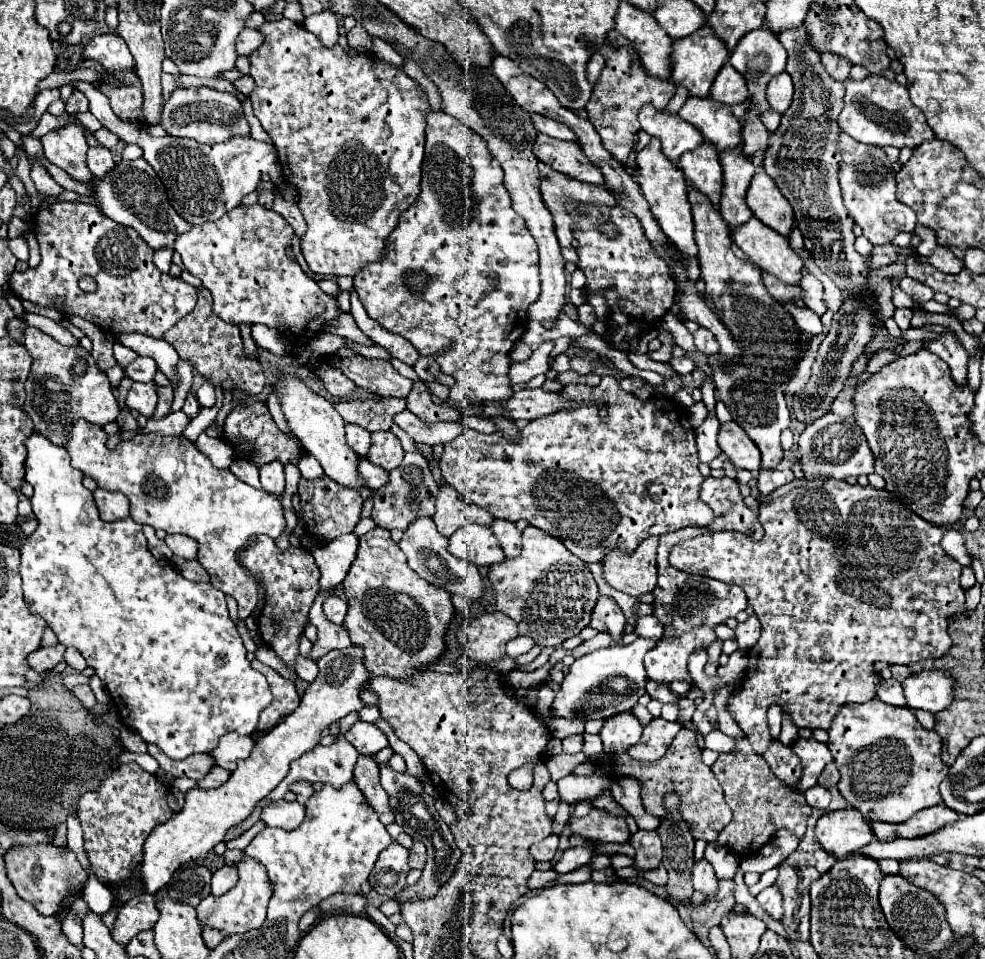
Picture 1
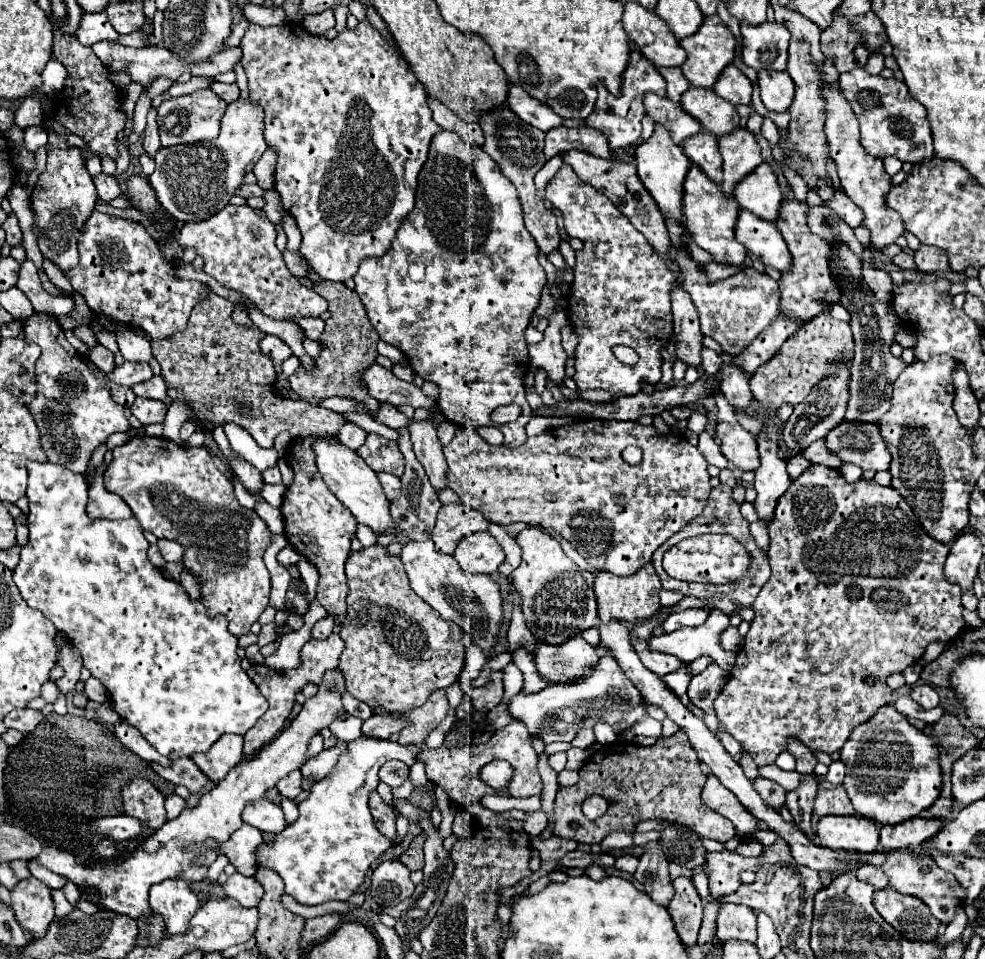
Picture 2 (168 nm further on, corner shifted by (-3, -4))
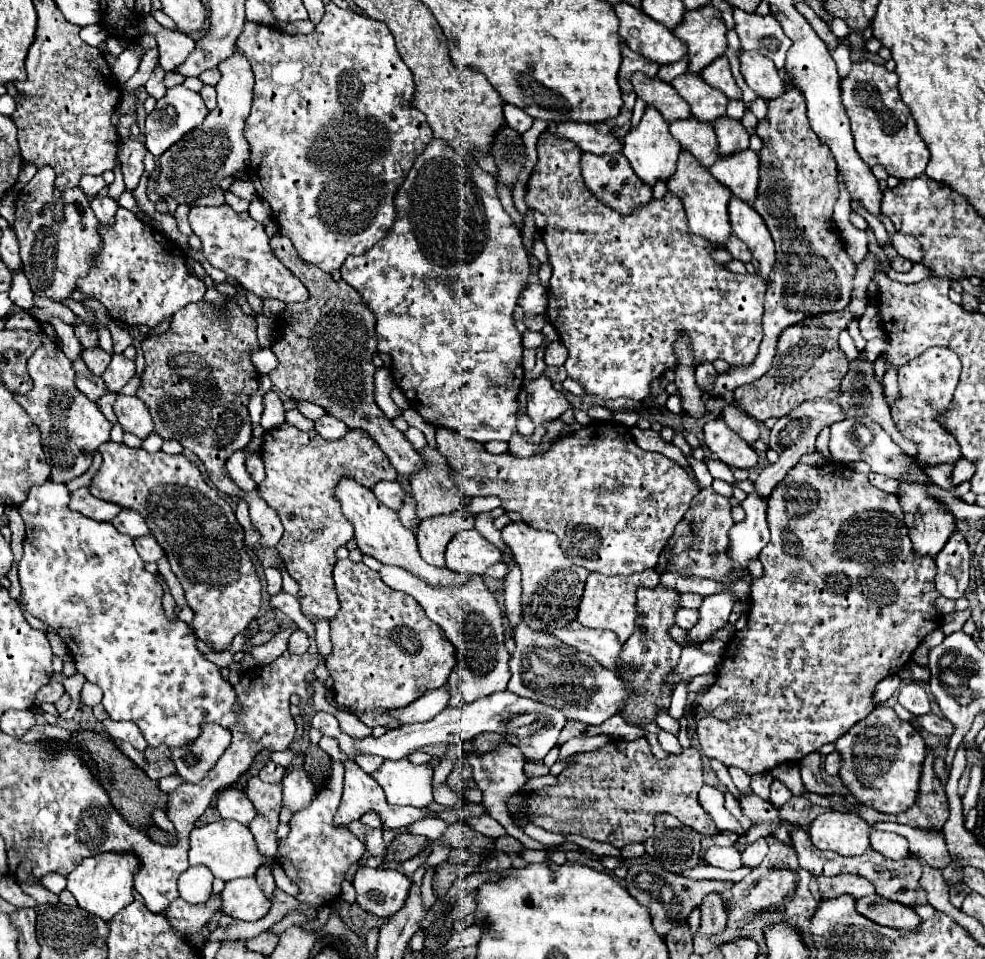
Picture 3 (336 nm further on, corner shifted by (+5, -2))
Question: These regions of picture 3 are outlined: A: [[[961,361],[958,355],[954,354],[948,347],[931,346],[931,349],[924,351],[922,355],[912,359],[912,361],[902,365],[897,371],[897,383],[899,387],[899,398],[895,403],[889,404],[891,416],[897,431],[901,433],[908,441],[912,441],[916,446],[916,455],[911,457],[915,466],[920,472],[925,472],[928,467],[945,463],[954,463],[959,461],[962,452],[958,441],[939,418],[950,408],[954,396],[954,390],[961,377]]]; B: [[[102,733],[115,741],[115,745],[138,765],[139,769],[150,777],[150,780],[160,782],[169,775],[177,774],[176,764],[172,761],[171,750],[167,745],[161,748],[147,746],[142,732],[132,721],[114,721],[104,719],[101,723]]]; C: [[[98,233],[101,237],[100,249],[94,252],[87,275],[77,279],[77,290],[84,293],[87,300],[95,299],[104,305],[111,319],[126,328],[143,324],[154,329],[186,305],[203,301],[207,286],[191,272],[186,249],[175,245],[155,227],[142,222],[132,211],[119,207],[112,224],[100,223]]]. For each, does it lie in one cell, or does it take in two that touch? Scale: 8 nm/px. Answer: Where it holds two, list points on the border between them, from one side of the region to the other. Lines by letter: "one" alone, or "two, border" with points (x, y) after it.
A: one
B: two, border (115, 742), (125, 741), (138, 750), (143, 750), (147, 747)
C: one

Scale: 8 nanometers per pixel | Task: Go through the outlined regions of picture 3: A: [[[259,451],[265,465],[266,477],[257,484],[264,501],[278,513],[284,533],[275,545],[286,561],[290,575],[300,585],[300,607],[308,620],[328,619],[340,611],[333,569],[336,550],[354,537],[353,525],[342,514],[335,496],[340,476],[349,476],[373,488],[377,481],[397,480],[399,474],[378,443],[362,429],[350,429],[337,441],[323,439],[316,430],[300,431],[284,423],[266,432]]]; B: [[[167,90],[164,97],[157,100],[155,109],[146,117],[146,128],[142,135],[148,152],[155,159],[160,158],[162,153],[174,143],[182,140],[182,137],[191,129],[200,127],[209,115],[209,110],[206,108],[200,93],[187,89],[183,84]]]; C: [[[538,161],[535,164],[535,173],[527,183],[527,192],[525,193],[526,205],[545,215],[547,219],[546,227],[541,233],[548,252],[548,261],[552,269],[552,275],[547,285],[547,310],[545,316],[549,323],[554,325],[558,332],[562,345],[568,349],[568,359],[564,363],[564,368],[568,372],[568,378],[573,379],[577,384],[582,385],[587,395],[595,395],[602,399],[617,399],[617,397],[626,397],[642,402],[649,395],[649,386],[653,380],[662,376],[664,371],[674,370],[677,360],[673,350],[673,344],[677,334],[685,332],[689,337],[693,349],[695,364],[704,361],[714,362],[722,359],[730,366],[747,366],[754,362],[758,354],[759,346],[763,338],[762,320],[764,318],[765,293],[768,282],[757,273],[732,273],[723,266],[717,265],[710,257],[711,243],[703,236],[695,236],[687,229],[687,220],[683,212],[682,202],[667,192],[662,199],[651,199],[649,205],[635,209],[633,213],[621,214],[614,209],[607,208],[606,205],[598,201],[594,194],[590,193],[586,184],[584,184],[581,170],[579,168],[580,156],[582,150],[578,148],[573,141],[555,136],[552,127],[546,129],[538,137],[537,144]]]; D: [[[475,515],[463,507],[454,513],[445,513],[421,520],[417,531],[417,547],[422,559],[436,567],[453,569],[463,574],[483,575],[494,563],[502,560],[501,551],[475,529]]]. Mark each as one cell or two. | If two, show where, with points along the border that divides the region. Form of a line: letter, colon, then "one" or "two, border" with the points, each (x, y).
A: one
B: one
C: one
D: two, border (474, 528), (458, 532), (447, 543), (444, 552), (444, 562), (446, 565)

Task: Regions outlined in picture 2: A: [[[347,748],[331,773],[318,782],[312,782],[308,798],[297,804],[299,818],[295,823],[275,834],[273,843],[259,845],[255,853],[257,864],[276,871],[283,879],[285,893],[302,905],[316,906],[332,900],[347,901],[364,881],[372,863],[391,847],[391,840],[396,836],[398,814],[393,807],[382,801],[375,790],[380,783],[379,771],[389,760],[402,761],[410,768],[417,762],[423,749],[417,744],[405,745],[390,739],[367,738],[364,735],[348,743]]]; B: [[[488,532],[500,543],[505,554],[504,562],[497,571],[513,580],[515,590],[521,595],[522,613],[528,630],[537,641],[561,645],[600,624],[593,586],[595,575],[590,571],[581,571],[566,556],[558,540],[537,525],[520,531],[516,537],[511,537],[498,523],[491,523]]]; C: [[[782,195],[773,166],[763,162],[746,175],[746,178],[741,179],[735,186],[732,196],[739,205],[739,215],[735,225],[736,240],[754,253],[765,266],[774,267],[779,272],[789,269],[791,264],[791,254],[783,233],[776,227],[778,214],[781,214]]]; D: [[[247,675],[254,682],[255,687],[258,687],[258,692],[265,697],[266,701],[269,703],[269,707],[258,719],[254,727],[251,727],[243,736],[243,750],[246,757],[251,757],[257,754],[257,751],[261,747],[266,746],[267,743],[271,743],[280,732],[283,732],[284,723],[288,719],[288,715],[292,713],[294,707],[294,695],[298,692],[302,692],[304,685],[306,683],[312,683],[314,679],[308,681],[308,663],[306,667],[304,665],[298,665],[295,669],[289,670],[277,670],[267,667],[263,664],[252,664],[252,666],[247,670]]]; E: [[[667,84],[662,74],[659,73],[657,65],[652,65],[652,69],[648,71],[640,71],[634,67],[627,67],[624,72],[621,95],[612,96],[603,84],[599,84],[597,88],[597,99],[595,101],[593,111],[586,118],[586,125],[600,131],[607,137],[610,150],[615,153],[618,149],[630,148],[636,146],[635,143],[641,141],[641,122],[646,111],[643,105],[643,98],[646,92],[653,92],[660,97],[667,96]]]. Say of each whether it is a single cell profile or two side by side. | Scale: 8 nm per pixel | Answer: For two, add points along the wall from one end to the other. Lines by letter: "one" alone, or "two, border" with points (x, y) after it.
A: two, border (374, 790), (368, 796), (368, 809), (371, 819), (373, 824), (391, 839)
B: two, border (515, 537), (515, 542), (521, 551), (521, 561), (510, 574), (511, 577)
C: two, border (739, 208), (746, 208), (760, 218), (775, 224)
D: one
E: one

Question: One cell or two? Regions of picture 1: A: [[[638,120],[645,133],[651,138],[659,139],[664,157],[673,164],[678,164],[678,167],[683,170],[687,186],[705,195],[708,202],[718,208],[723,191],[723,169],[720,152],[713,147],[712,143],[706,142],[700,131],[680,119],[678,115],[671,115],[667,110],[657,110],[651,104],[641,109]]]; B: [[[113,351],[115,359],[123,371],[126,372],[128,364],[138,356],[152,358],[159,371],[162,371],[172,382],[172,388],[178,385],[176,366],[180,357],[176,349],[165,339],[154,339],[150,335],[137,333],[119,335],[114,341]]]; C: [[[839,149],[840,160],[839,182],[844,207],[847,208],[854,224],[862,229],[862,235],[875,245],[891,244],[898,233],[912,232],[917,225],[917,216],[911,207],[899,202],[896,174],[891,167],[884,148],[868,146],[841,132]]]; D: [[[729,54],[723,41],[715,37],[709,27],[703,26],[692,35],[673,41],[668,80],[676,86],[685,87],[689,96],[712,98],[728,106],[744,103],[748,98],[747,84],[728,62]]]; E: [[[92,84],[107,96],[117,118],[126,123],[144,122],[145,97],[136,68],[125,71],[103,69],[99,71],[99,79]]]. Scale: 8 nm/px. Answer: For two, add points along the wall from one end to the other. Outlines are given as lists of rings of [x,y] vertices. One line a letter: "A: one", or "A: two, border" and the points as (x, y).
A: two, border (704, 140), (695, 148), (687, 150), (678, 159), (678, 163)
B: two, border (116, 340), (132, 348), (137, 356)
C: one
D: two, border (727, 62), (720, 68), (712, 80), (709, 90), (710, 97)
E: one

